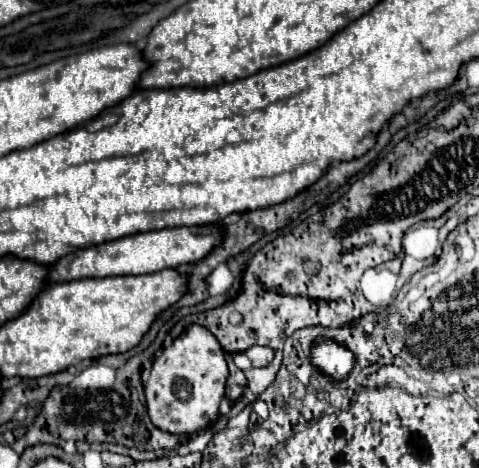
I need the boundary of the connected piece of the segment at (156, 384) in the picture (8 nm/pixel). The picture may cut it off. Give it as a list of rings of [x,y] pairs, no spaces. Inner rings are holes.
[[[192,324],[154,360],[146,382],[146,408],[154,426],[170,434],[188,434],[208,428],[224,398],[228,366],[218,340],[204,326]]]

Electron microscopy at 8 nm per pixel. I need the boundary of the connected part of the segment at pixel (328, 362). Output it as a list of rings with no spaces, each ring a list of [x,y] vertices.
[[[322,338],[310,348],[310,362],[318,372],[324,372],[324,376],[334,378],[334,382],[342,382],[356,366],[356,354],[342,342]]]

